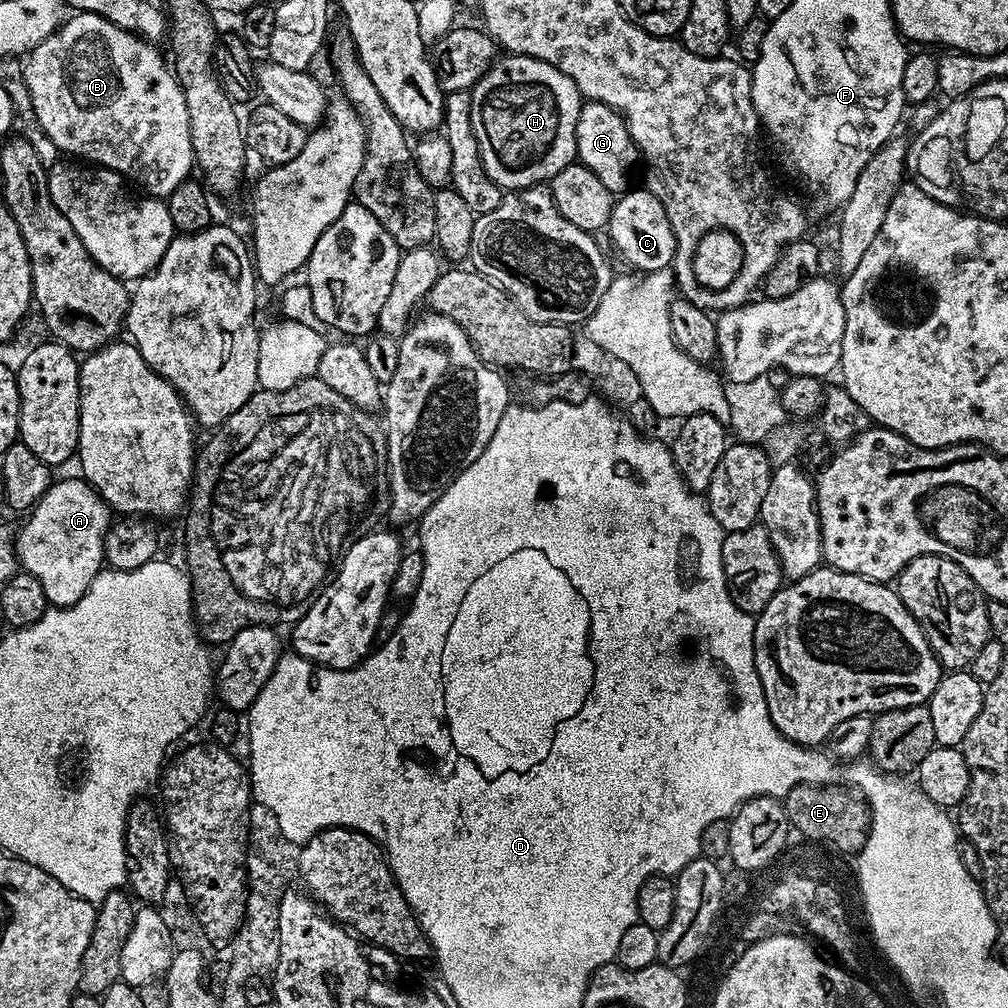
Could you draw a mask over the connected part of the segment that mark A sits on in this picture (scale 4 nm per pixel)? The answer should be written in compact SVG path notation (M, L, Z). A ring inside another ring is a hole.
M57 479L18 532L20 567L42 582L53 609L74 606L105 567L104 535L110 527L110 509L87 480L75 479Z

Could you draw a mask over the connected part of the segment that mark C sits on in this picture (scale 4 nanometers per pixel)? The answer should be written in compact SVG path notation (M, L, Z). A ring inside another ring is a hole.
M639 187L623 193L613 203L606 233L611 240L611 247L617 248L621 258L630 267L637 268L637 273L662 272L671 265L676 256L674 230L670 226L670 218L666 218L662 202L658 202L658 198L654 198L647 187Z

